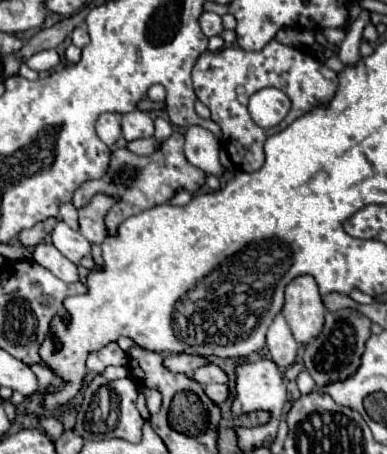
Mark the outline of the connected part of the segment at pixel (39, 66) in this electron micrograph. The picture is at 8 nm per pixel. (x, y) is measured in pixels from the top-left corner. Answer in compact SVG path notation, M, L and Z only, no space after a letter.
M43 50L43 52L37 52L33 54L29 60L27 60L27 66L31 70L37 70L37 72L47 72L51 68L55 68L59 64L59 54L55 50Z

